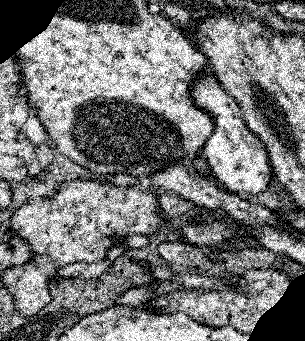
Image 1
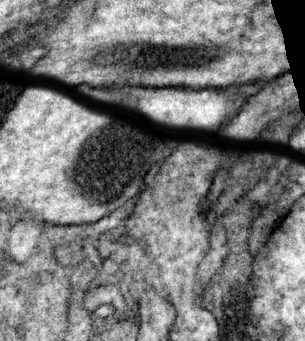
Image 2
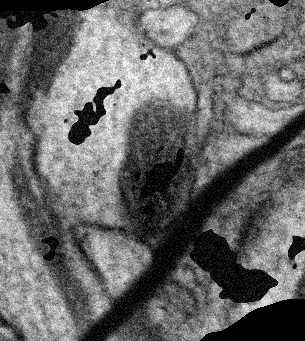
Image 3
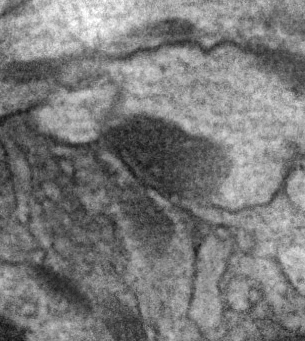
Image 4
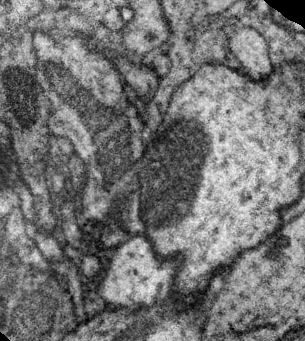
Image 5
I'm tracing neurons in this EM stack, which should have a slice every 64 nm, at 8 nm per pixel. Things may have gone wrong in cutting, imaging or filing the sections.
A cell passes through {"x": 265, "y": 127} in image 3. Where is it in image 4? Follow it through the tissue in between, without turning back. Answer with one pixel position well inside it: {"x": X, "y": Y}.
{"x": 211, "y": 255}

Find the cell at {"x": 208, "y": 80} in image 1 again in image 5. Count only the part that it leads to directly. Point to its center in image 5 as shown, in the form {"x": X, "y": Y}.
{"x": 135, "y": 278}

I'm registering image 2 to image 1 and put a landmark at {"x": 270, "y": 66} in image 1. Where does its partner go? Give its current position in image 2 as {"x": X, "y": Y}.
{"x": 120, "y": 30}

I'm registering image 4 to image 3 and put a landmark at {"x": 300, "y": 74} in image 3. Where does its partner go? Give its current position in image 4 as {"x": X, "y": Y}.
{"x": 255, "y": 309}

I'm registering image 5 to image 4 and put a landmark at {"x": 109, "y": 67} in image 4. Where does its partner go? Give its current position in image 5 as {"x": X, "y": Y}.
{"x": 201, "y": 271}

